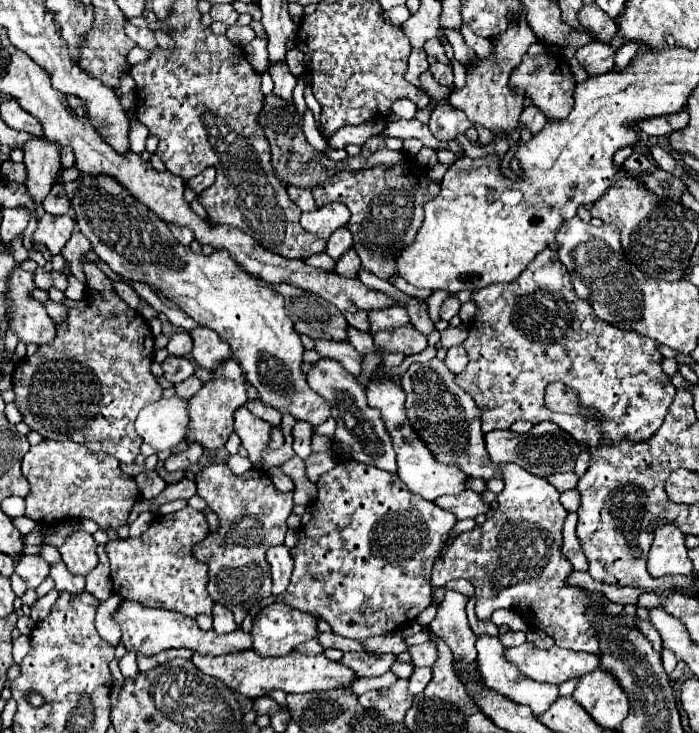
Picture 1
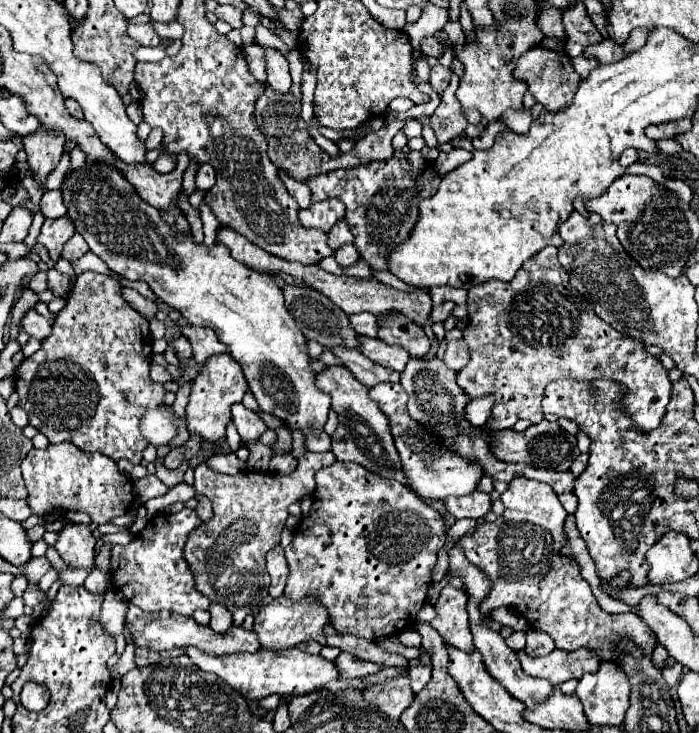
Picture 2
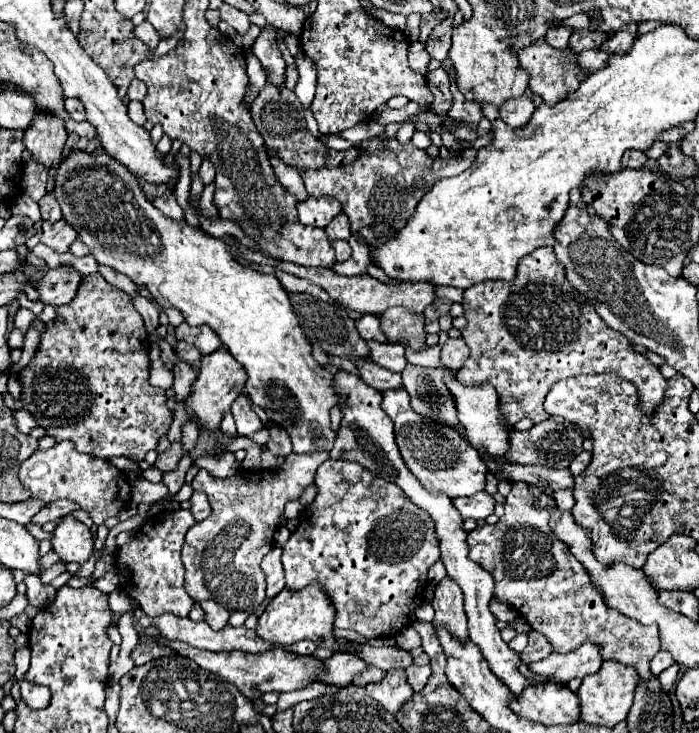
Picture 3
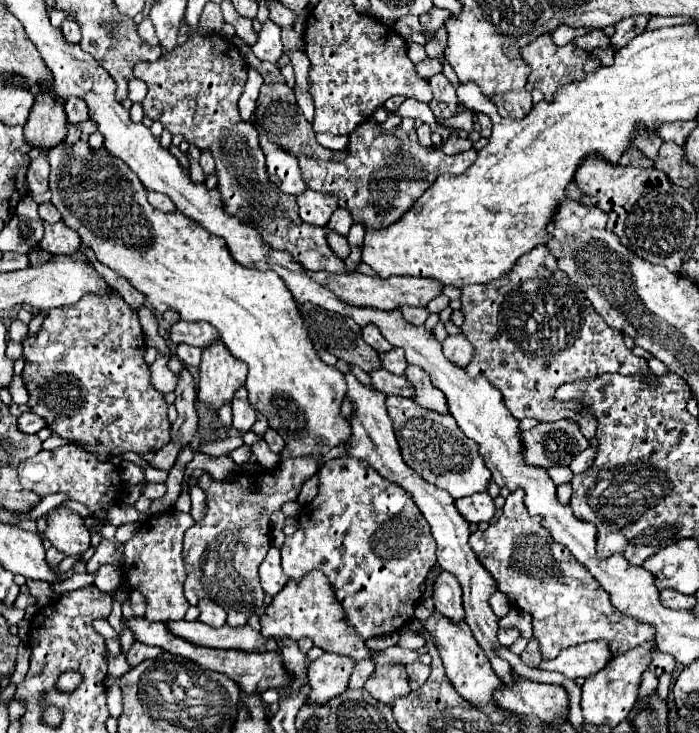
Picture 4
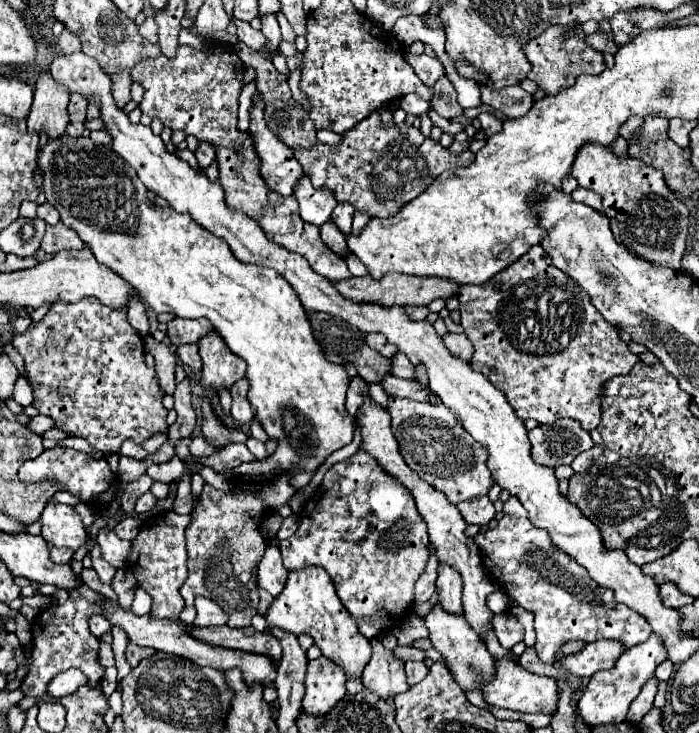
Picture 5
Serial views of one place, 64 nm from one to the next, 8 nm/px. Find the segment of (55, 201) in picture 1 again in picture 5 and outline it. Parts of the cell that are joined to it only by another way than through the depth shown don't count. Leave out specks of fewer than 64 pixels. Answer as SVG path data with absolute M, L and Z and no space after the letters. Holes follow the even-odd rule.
M44 202L44 204L38 206L38 218L42 218L46 224L56 224L56 222L60 220L58 212L56 212L56 210L52 208L52 204L48 204L48 202Z

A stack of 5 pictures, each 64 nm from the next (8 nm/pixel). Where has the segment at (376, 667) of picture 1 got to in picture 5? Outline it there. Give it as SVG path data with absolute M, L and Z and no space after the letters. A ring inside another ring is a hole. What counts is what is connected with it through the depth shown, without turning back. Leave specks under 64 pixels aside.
M326 656L310 660L306 672L306 694L302 700L302 710L308 714L326 714L346 694L344 668L332 664Z

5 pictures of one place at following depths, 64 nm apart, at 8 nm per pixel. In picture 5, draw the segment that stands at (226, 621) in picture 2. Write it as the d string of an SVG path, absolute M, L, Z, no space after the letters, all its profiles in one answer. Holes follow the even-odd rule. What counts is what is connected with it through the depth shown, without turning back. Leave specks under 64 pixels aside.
M198 596L198 600L194 602L198 614L196 614L196 620L194 624L196 626L208 626L208 624L226 624L228 616L226 612L212 600L204 598L204 596Z

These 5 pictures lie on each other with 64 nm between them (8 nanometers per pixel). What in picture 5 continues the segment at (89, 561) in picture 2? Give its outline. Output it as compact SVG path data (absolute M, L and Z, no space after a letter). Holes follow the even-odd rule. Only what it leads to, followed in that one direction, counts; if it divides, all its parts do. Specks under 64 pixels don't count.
M48 504L42 510L42 532L40 536L58 548L78 550L88 542L88 532L82 524L82 518L72 506L66 504Z

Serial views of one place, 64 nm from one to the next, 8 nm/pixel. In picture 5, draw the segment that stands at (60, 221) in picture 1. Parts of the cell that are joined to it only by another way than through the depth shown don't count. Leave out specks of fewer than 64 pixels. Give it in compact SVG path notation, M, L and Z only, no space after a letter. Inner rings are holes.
M62 222L54 224L54 226L46 226L46 234L42 240L42 250L48 254L56 254L60 250L80 250L84 246L84 242L80 240L80 236L64 226Z

